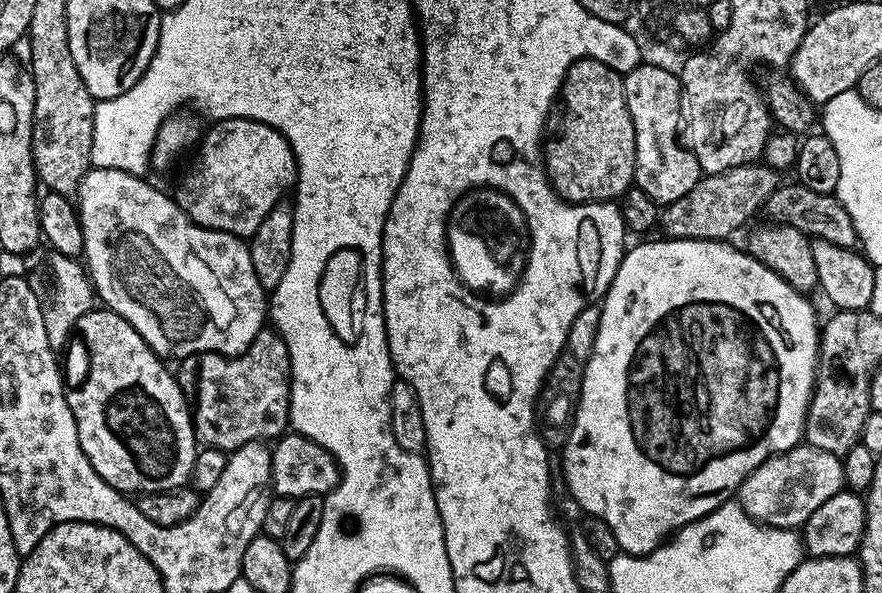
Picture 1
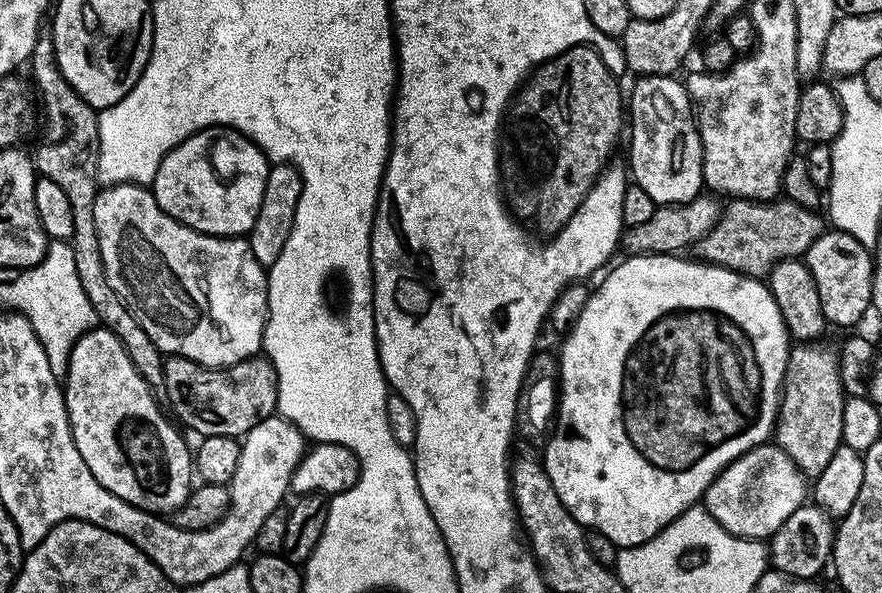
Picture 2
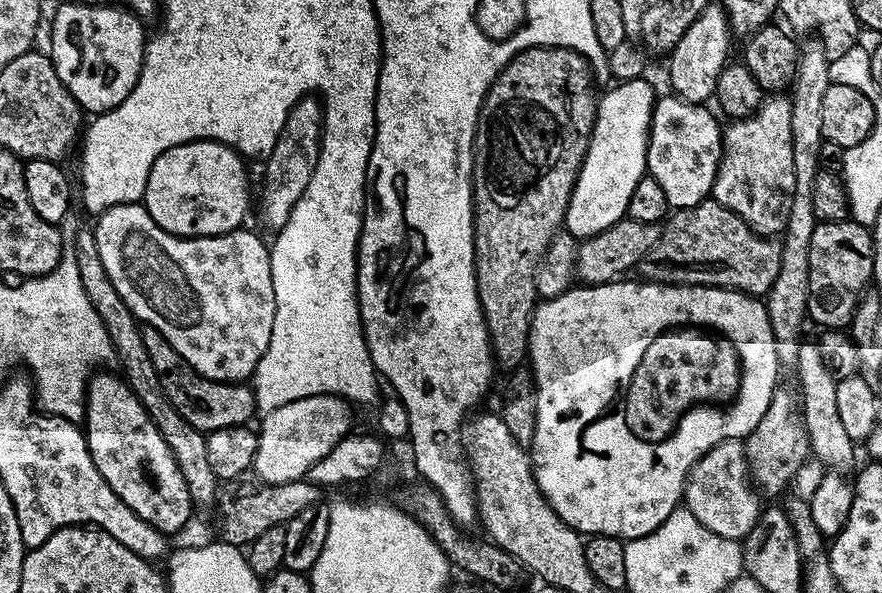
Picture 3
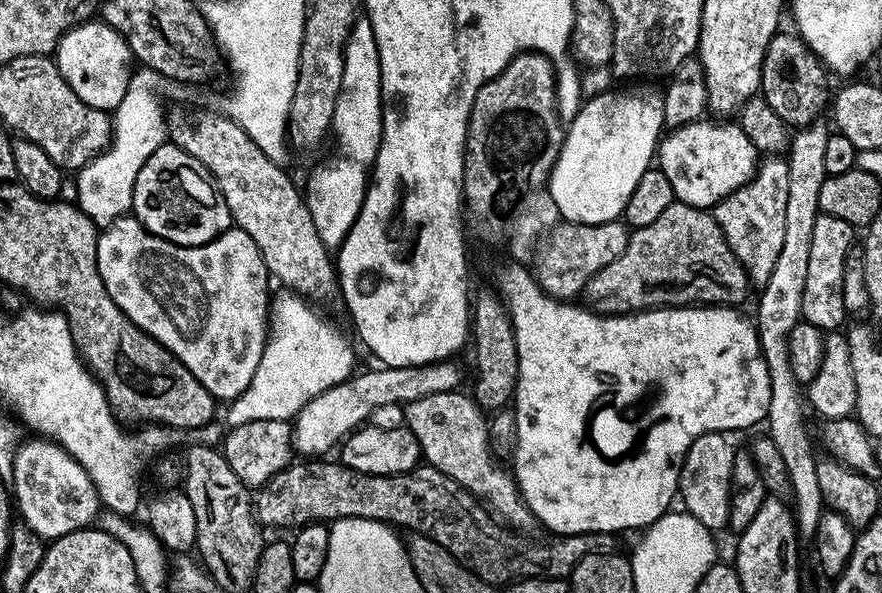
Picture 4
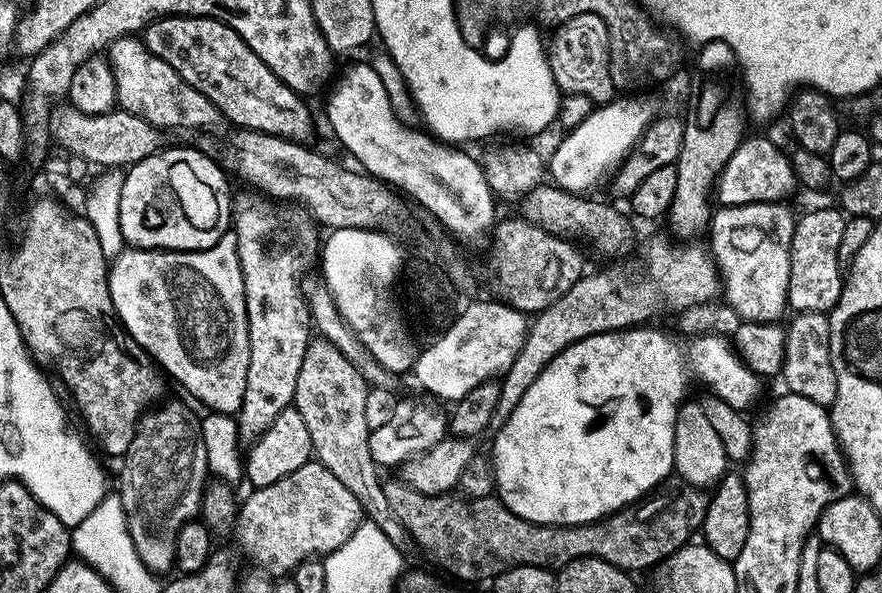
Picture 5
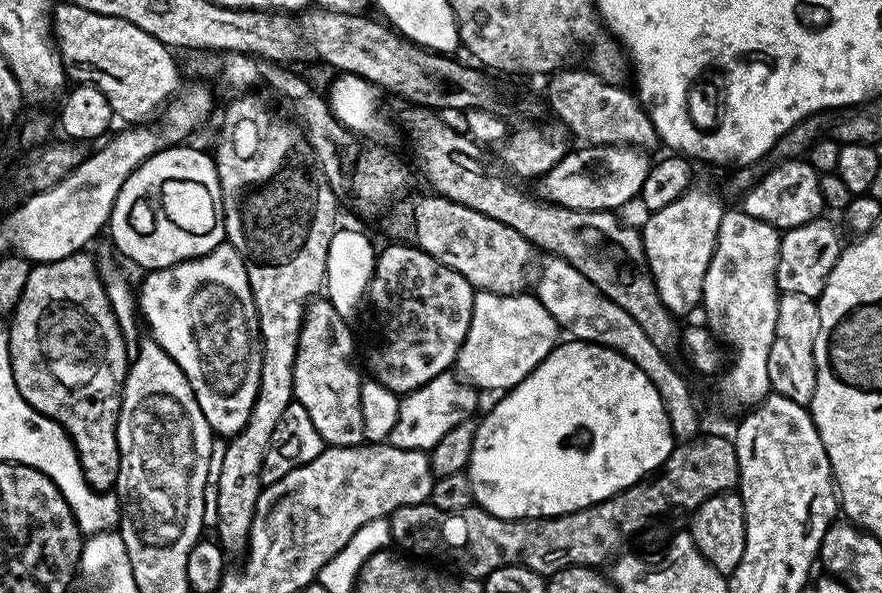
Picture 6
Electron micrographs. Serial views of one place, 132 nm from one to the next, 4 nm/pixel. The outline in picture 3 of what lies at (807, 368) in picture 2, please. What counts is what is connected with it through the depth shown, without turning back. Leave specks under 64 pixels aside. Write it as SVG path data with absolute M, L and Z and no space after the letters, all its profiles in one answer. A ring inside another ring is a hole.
M784 386L777 387L776 393L770 398L770 406L766 406L766 414L762 414L758 426L750 430L750 434L744 437L743 442L748 474L753 485L765 497L778 495L799 474L800 467L810 460L808 435L804 429L804 419L800 417L799 403L793 400L792 404Z

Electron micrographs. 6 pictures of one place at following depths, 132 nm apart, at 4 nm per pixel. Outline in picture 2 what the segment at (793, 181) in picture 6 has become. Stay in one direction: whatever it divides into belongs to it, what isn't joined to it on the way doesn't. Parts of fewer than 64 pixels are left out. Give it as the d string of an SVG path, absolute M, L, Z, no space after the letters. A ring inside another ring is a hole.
M675 75L641 76L632 88L630 96L630 132L632 128L632 145L628 148L628 164L631 179L650 198L654 198L657 206L666 204L685 204L701 195L704 182L704 151L700 141L700 131L696 128L696 117L692 100L688 97L688 89L680 84Z

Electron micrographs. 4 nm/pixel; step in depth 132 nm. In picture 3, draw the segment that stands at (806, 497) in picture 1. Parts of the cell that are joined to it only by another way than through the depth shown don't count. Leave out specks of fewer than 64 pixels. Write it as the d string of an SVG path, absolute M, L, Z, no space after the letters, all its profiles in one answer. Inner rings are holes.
M727 440L718 442L718 446L711 448L707 454L697 462L690 470L688 480L684 483L683 503L706 526L706 530L714 530L714 534L722 534L722 538L743 541L745 536L750 534L750 530L758 522L762 511L761 497L754 487L752 478L748 474L748 464L744 461L743 440Z

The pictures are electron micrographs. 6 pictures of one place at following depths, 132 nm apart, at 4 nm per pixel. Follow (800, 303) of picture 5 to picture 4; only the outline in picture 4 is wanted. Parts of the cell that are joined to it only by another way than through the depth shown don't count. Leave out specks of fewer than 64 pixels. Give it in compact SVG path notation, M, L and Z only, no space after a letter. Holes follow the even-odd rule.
M819 215L814 222L814 234L810 238L810 259L806 270L806 290L802 290L801 317L807 323L821 330L836 330L846 320L842 306L842 266L846 264L846 254L854 247L854 229L842 222L842 218Z

